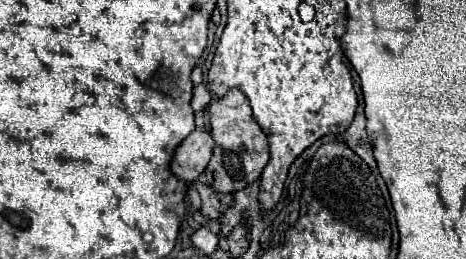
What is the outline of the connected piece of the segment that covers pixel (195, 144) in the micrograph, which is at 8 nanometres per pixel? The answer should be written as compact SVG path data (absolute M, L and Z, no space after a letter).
M196 130L176 148L170 170L186 182L195 181L206 169L212 150L212 134Z

